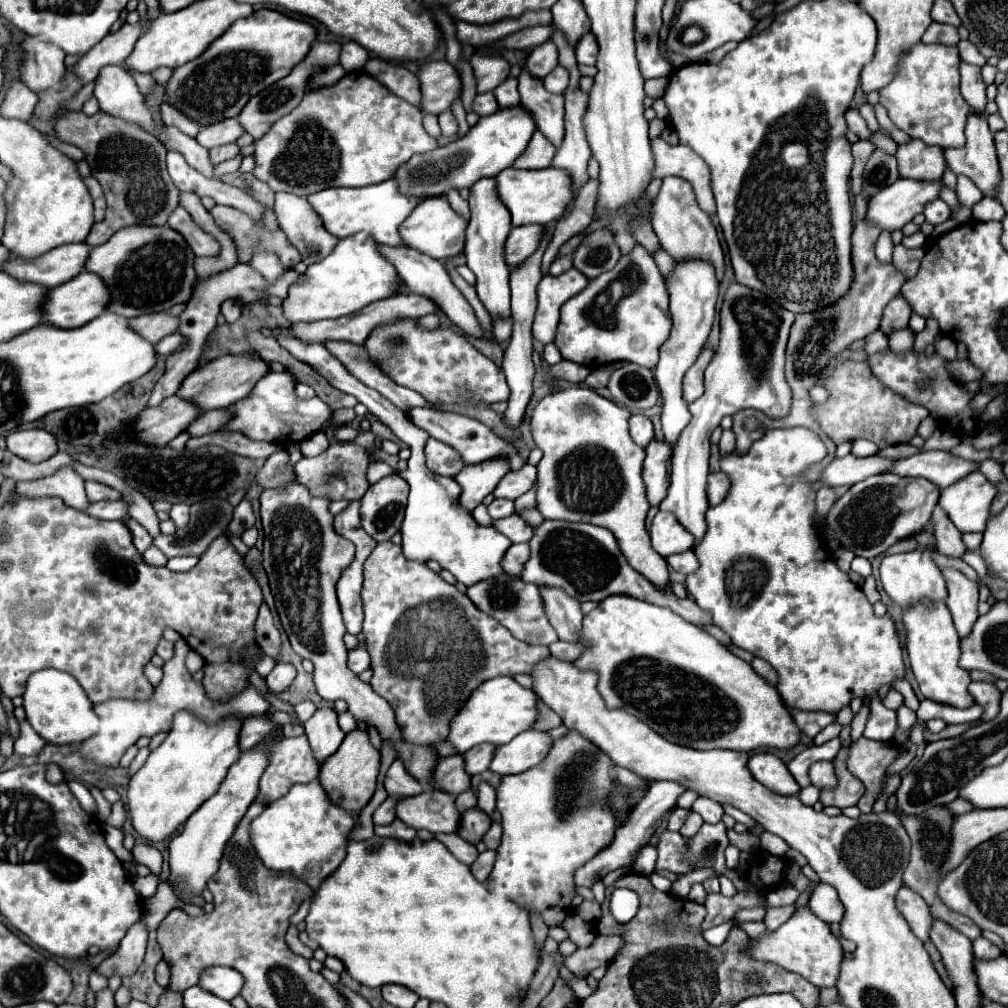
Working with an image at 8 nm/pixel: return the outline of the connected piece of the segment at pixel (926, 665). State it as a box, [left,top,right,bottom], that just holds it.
[903,601,975,709]

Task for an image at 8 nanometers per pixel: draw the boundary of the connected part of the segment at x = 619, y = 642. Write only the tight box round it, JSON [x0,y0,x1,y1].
[573,595,801,753]

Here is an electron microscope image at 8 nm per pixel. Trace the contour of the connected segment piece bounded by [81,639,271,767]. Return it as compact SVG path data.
M179 639L175 643L175 655L171 661L167 661L163 665L163 681L155 687L155 693L151 697L151 701L147 703L137 703L137 701L125 701L125 699L111 699L107 703L95 705L95 713L101 719L101 729L97 735L93 735L91 739L87 739L87 743L81 745L81 753L85 759L95 761L97 765L107 765L107 767L115 767L119 765L121 755L127 751L127 747L131 747L139 737L147 735L153 737L159 731L171 731L171 723L173 723L173 715L181 709L189 709L193 713L197 713L203 721L207 723L215 723L219 719L225 719L229 715L237 715L237 717L249 717L249 715L259 715L271 709L271 703L267 697L261 695L259 689L255 689L253 685L245 687L239 695L233 695L229 701L213 701L207 693L203 683L193 681L191 673L185 669L185 655L191 651L191 647L187 645L185 639Z

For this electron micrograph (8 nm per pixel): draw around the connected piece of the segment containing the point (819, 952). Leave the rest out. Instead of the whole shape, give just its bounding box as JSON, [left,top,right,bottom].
[743,905,843,987]

